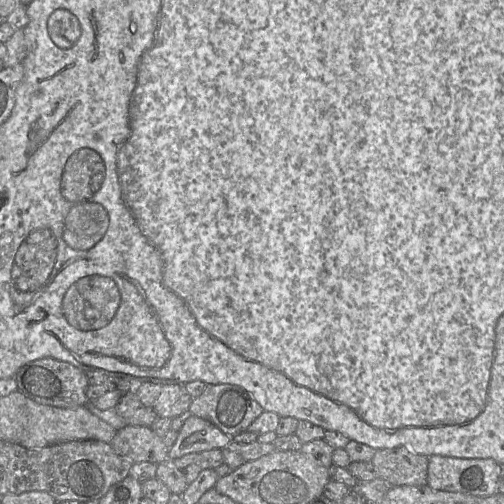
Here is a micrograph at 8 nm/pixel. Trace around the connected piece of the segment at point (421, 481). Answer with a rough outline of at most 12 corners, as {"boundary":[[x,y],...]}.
{"boundary":[[379,449],[378,478],[393,486],[427,485],[428,457]]}

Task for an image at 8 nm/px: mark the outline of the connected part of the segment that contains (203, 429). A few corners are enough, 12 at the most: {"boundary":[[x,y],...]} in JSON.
{"boundary":[[190,415],[169,460],[223,449],[232,438],[212,423]]}

